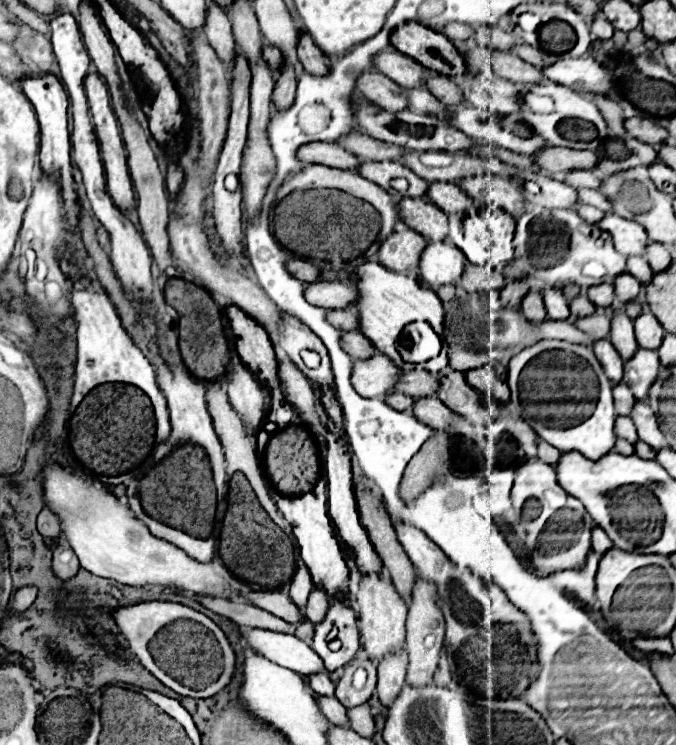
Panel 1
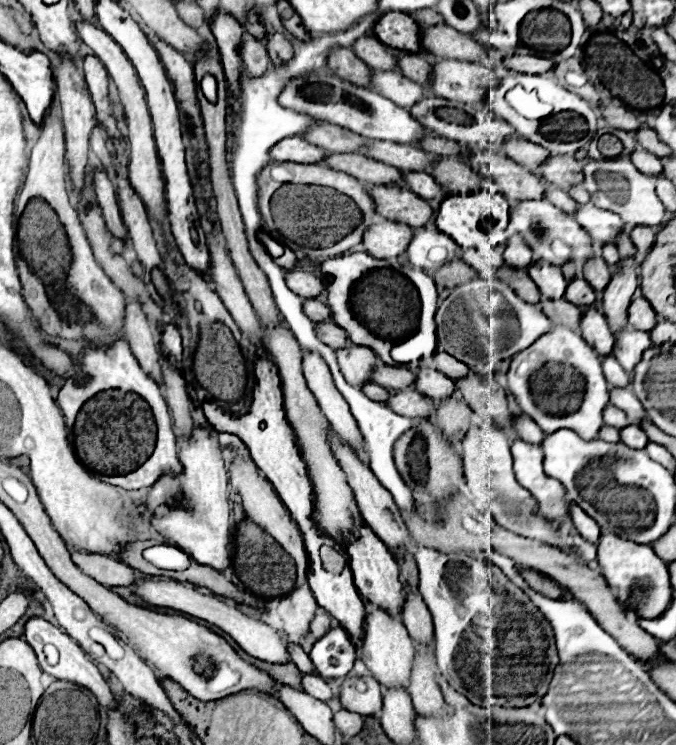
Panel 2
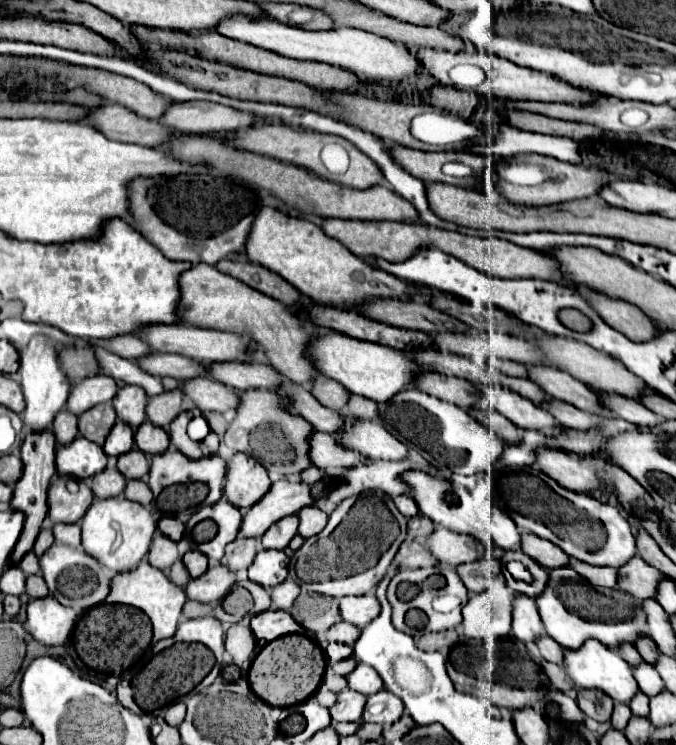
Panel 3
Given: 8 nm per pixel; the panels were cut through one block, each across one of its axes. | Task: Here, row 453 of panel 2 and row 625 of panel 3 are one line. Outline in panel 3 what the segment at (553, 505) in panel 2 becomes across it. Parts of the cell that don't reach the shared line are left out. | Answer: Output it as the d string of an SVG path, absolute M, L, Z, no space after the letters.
M526 594L514 596L514 608L512 608L512 634L520 640L534 642L536 636L544 634L542 620L538 616L534 598Z

